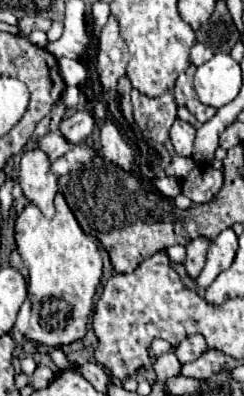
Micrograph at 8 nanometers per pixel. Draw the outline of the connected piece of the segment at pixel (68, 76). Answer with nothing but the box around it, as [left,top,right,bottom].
[57,58,87,86]

